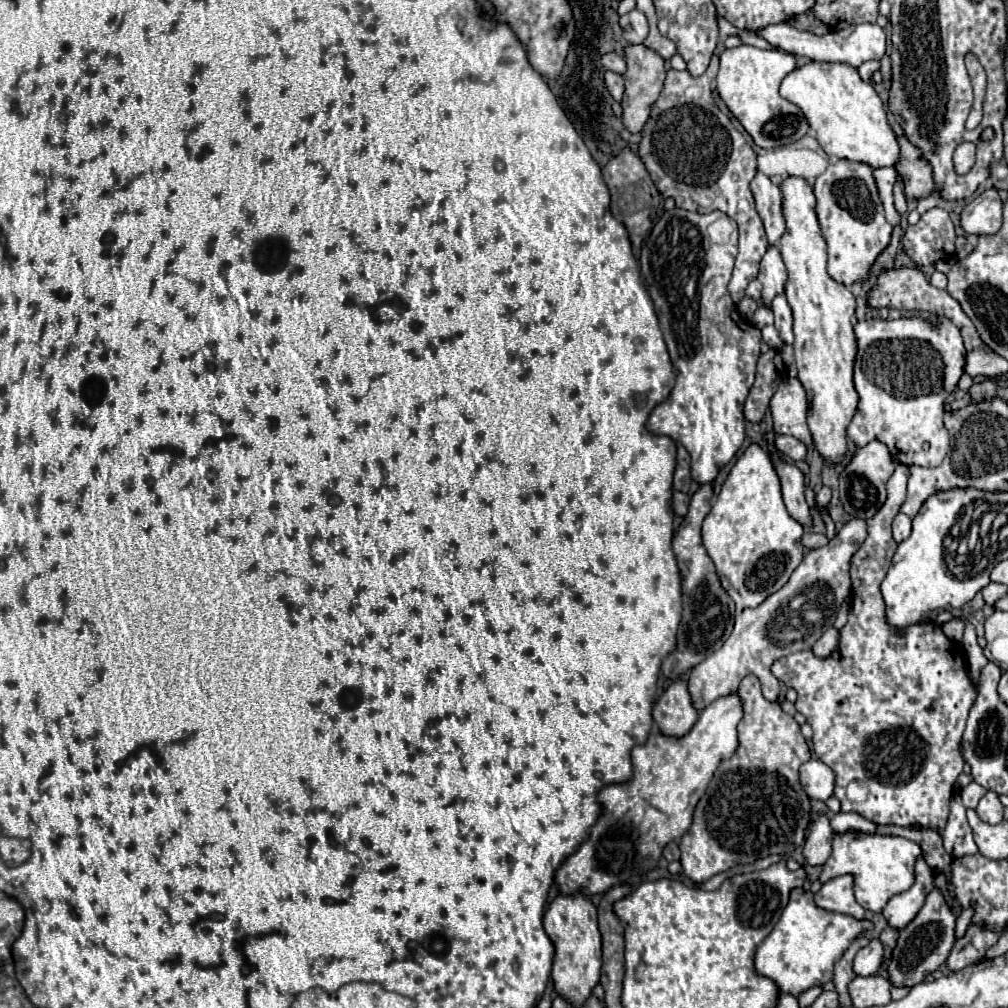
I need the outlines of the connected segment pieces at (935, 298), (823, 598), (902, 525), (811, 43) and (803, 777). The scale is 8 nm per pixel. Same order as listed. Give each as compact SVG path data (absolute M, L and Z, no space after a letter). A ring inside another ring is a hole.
M901 268L901 270L889 270L887 274L879 276L877 280L877 288L871 290L869 294L869 302L871 306L875 308L903 308L903 310L909 310L909 312L935 312L937 316L947 316L959 330L961 330L961 336L963 336L963 342L965 342L965 348L967 352L975 350L975 348L983 348L983 342L981 338L977 336L977 330L973 326L973 322L967 318L967 314L961 310L959 302L955 298L949 296L947 290L939 290L939 288L933 288L925 276L921 274L919 268Z
M853 518L847 528L843 528L827 546L811 550L779 592L771 594L761 606L745 608L741 612L740 617L735 619L733 634L727 638L727 642L701 664L697 664L687 678L691 704L697 712L705 710L709 702L715 702L721 696L737 694L737 686L747 674L755 674L759 678L763 696L767 700L775 702L779 698L781 686L771 672L771 664L787 654L811 650L821 634L833 626L841 602L851 594L849 562L861 548L861 542L865 542L865 534L867 522ZM835 554L841 554L841 558L835 558Z
M897 514L893 520L893 538L895 542L903 542L911 534L911 518L905 514Z
M781 22L781 24L771 24L761 30L755 30L755 34L765 38L771 46L781 48L789 54L805 56L809 60L819 60L819 62L841 62L841 64L849 64L853 68L861 66L867 60L881 60L887 50L887 36L885 36L883 28L877 24L857 24L857 26L851 26L841 32L829 32L825 36L817 36L811 32L801 32L787 22Z
M813 758L805 762L799 768L799 780L809 798L813 800L827 800L833 796L835 790L835 774L829 766L825 766L821 760Z

